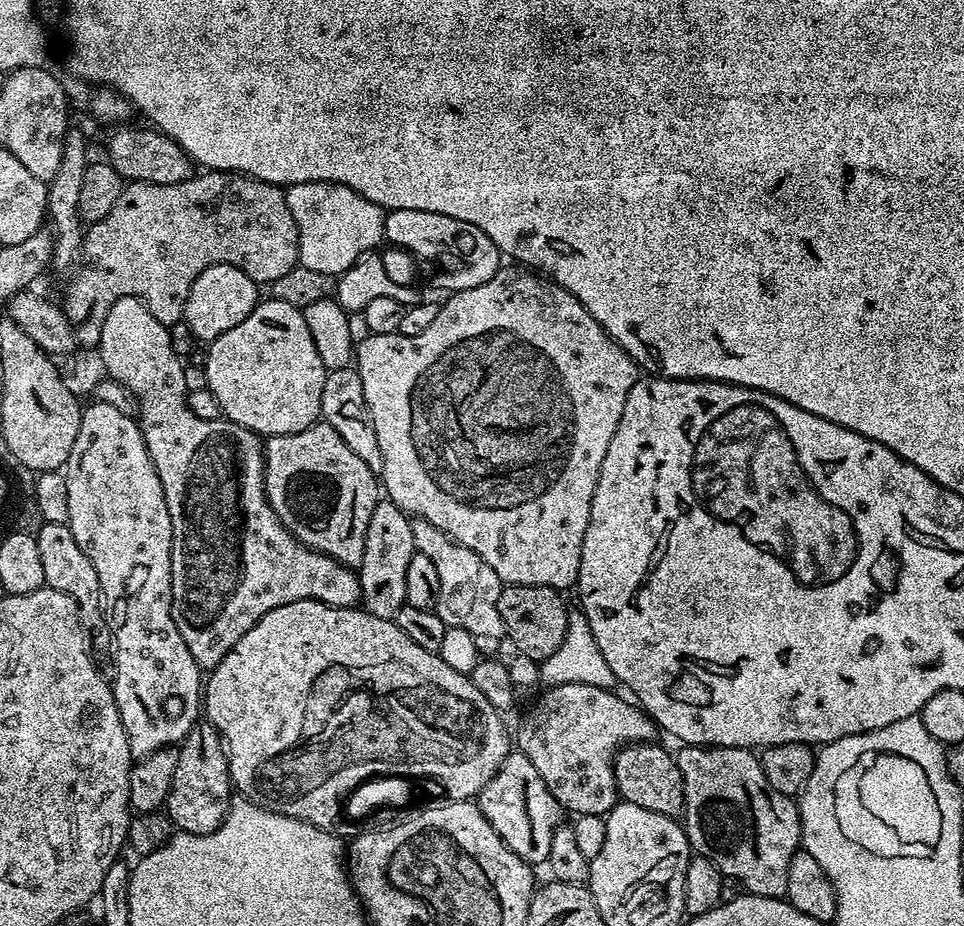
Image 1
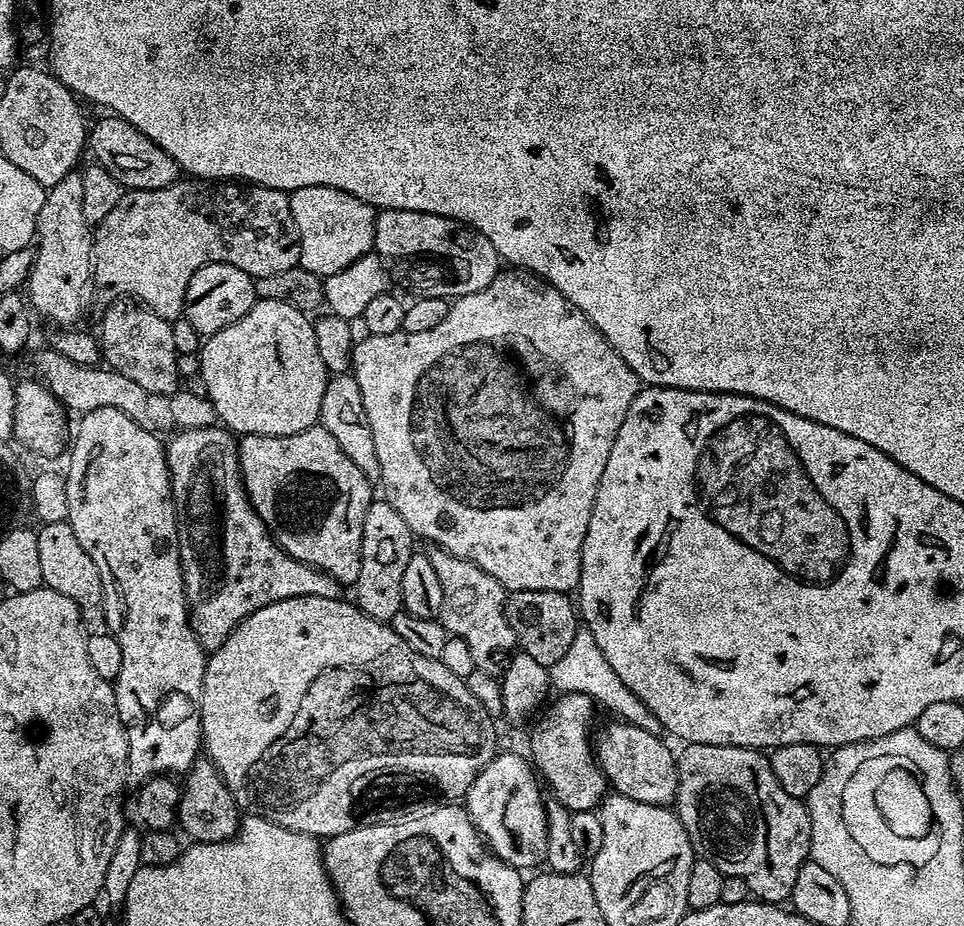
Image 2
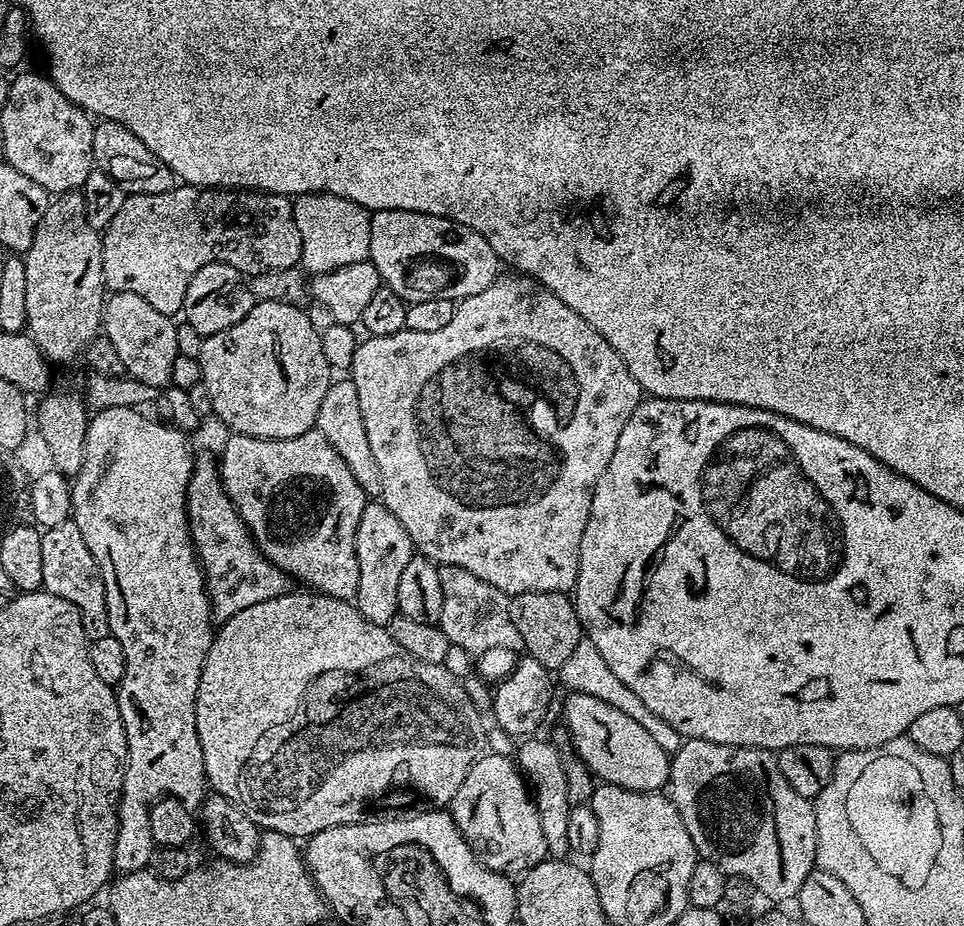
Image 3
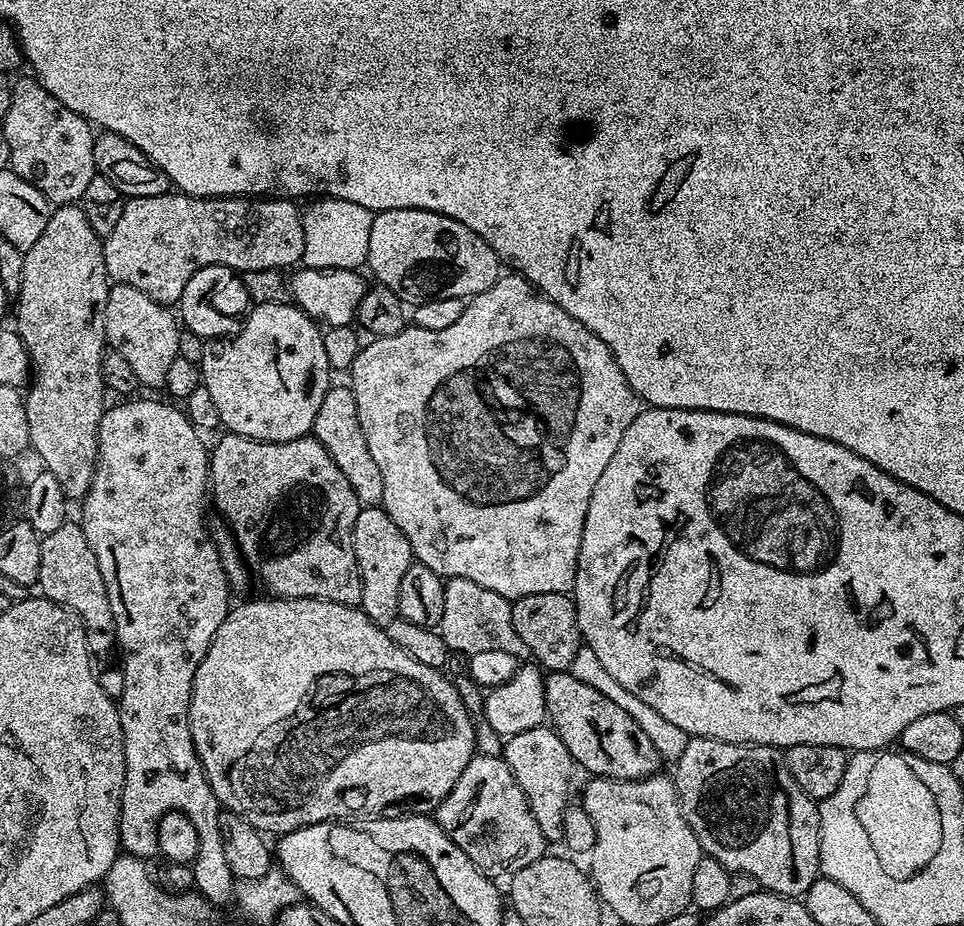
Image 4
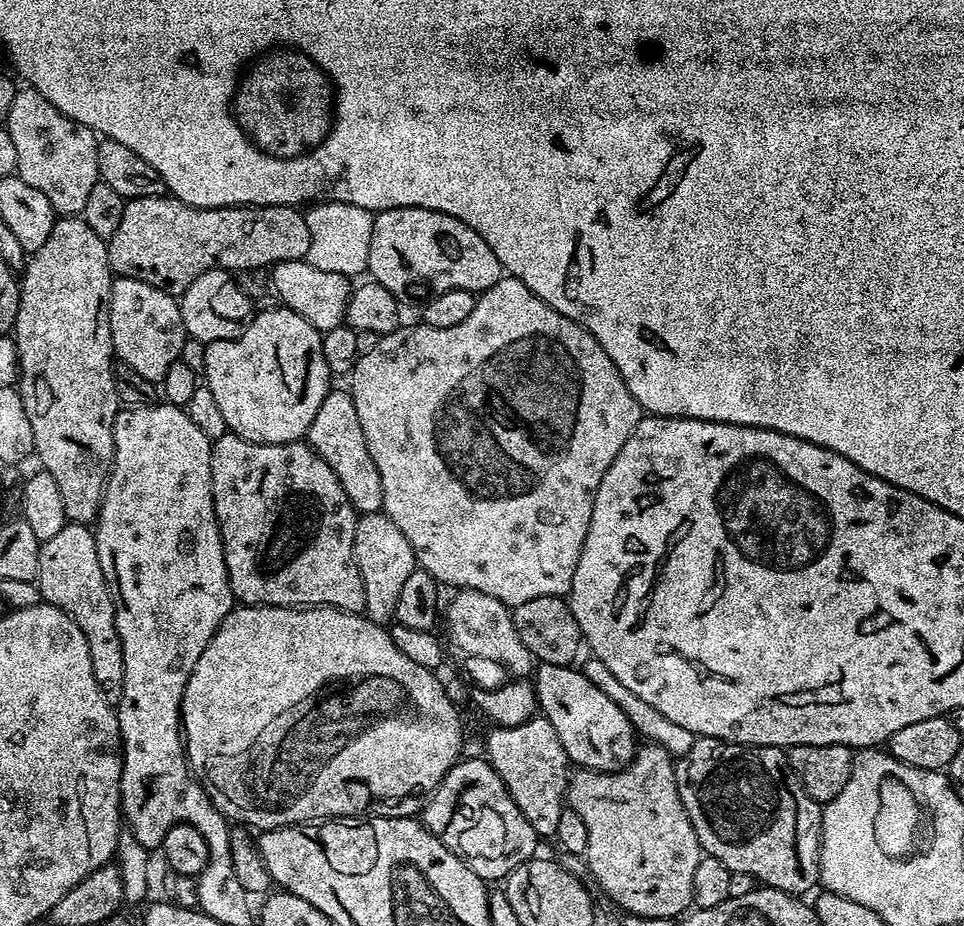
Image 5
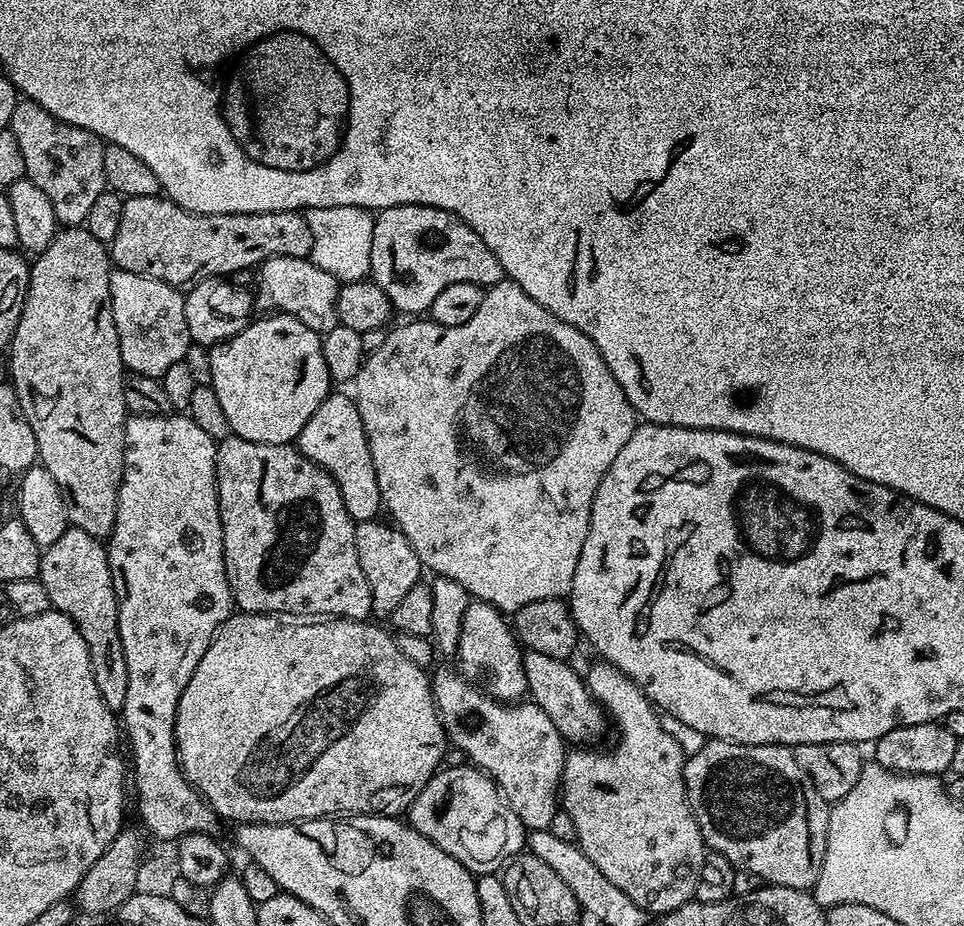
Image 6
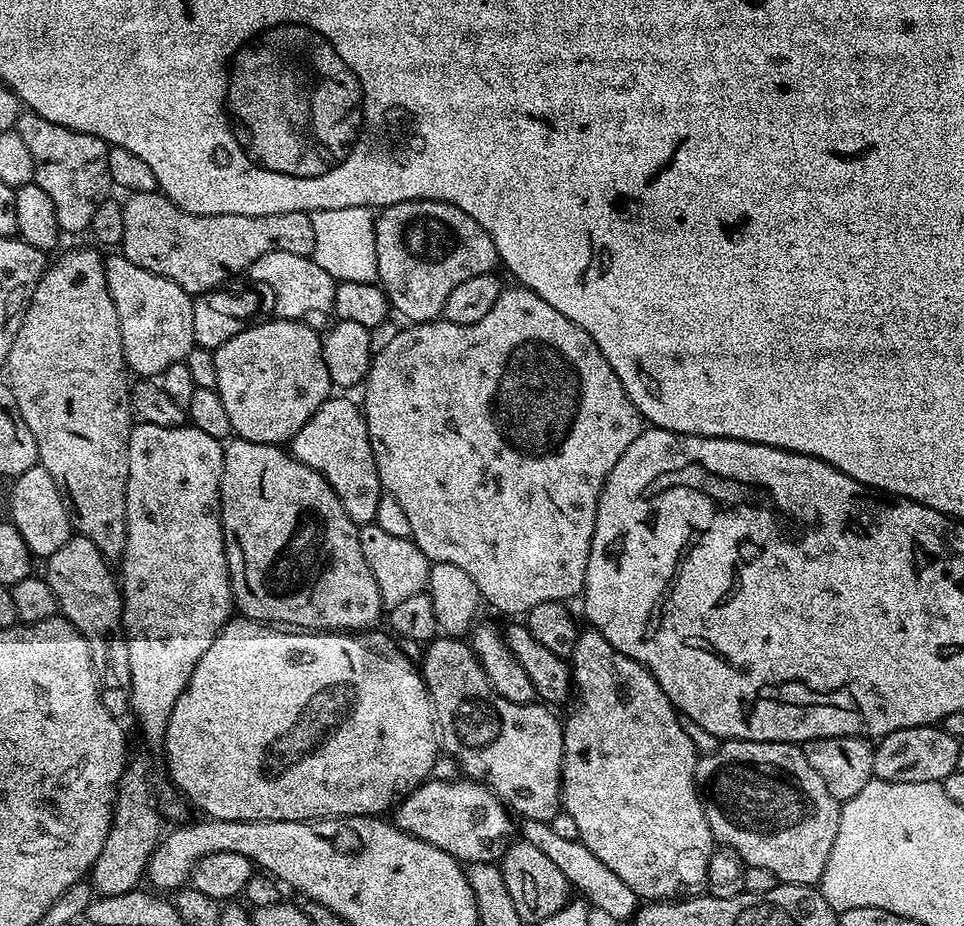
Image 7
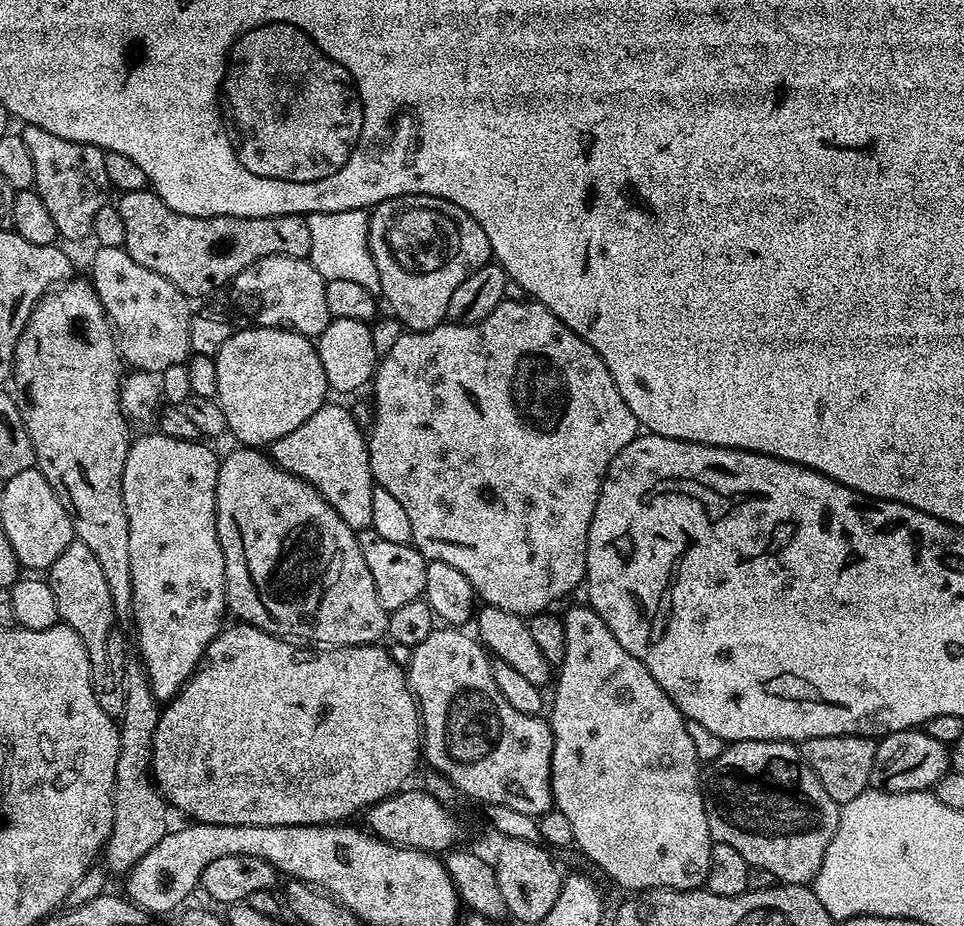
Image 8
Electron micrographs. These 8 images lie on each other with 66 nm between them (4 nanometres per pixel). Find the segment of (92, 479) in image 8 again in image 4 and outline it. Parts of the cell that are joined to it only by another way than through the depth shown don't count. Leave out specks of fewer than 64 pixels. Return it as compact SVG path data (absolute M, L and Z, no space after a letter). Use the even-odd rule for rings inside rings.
M79 203L53 207L46 230L42 230L38 242L24 252L22 282L14 300L14 330L22 338L30 357L31 383L24 396L26 422L30 426L28 443L31 451L40 455L46 471L58 478L58 486L62 486L64 498L69 502L83 501L96 473L98 426L106 407L102 362L106 351L104 315L109 287L102 237L90 226L83 207Z

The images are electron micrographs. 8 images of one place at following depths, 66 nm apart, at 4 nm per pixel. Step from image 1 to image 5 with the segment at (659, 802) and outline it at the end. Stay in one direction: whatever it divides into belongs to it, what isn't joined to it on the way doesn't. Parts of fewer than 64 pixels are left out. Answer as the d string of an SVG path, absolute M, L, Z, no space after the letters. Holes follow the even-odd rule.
M540 664L534 672L534 687L539 711L544 719L550 722L550 726L554 726L558 742L562 742L562 750L566 750L573 765L580 764L576 766L593 772L621 772L627 764L632 763L638 747L636 727L620 709L618 702L602 694L602 690L598 690L598 686L594 686L594 682L590 682L590 678L586 678L579 667L567 664Z

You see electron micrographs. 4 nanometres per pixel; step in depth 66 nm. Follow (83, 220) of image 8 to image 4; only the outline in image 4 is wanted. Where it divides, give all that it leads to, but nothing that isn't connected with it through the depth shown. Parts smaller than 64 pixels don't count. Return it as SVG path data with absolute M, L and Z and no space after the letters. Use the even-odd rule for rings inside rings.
M34 78L16 80L10 94L10 110L2 118L2 126L6 130L6 138L10 145L10 168L17 172L30 186L37 188L48 199L49 205L74 204L83 201L86 186L90 186L90 178L98 173L94 162L94 135L93 125L89 124L84 116L74 114L70 106L62 106L50 90L46 90Z

